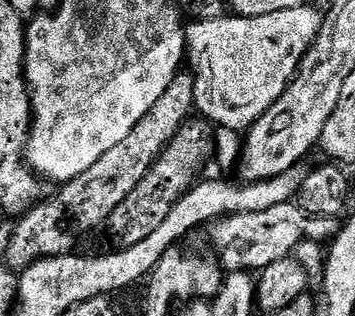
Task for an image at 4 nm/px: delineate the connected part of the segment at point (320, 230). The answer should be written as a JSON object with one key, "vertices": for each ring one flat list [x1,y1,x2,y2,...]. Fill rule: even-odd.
{"vertices":[[286,202,269,210,240,212,225,215,209,223,208,238,218,254,218,264,227,273,260,272,278,260,291,257,294,248,304,240,327,243,338,234,339,221,335,217,312,216,297,203]]}

